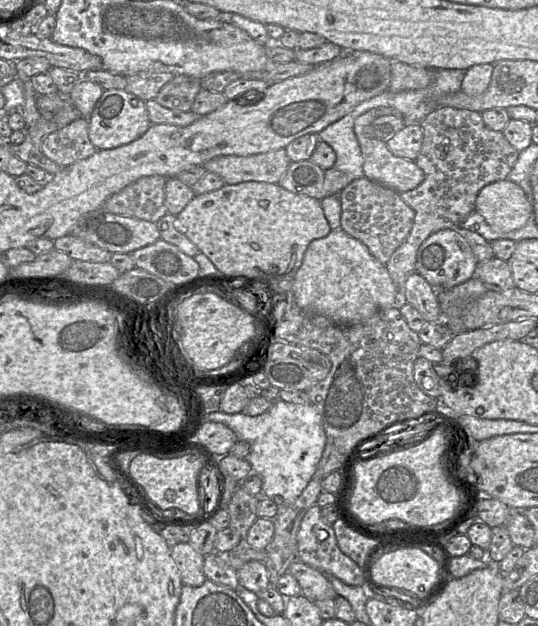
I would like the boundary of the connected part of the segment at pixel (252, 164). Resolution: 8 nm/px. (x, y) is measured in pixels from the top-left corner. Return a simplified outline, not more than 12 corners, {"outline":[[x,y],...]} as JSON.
{"outline":[[280,148],[218,156],[203,166],[225,184],[279,183],[290,162]]}

